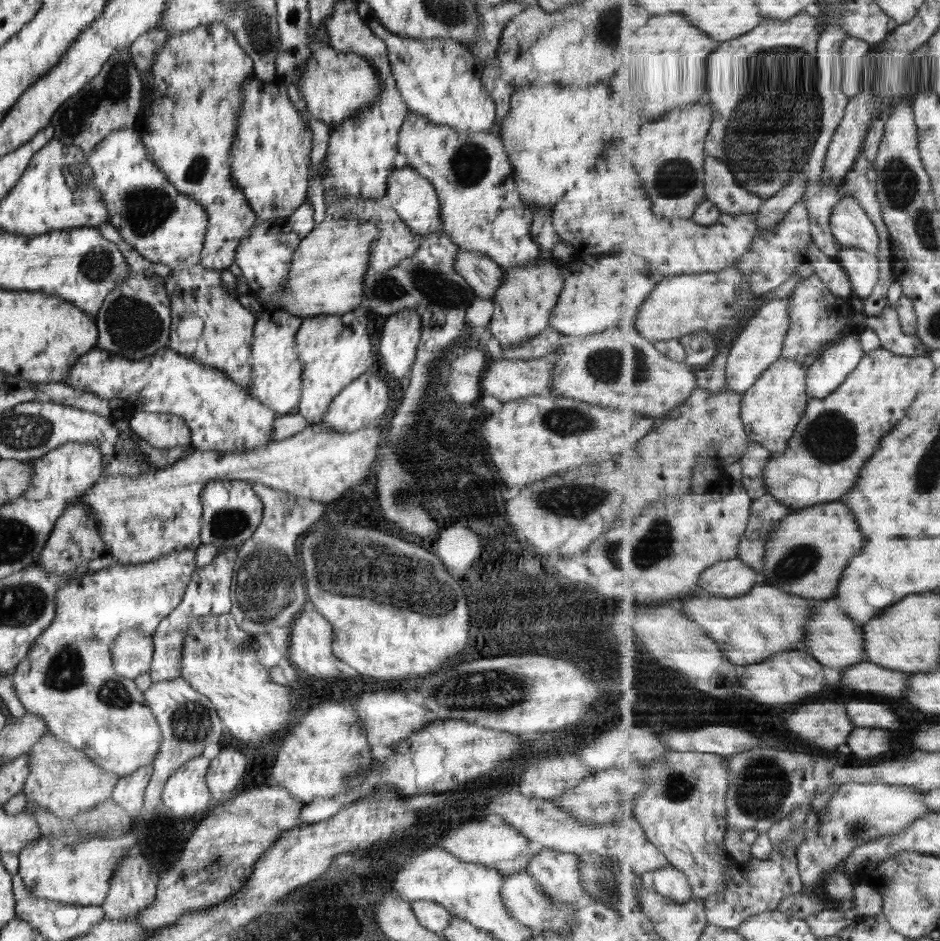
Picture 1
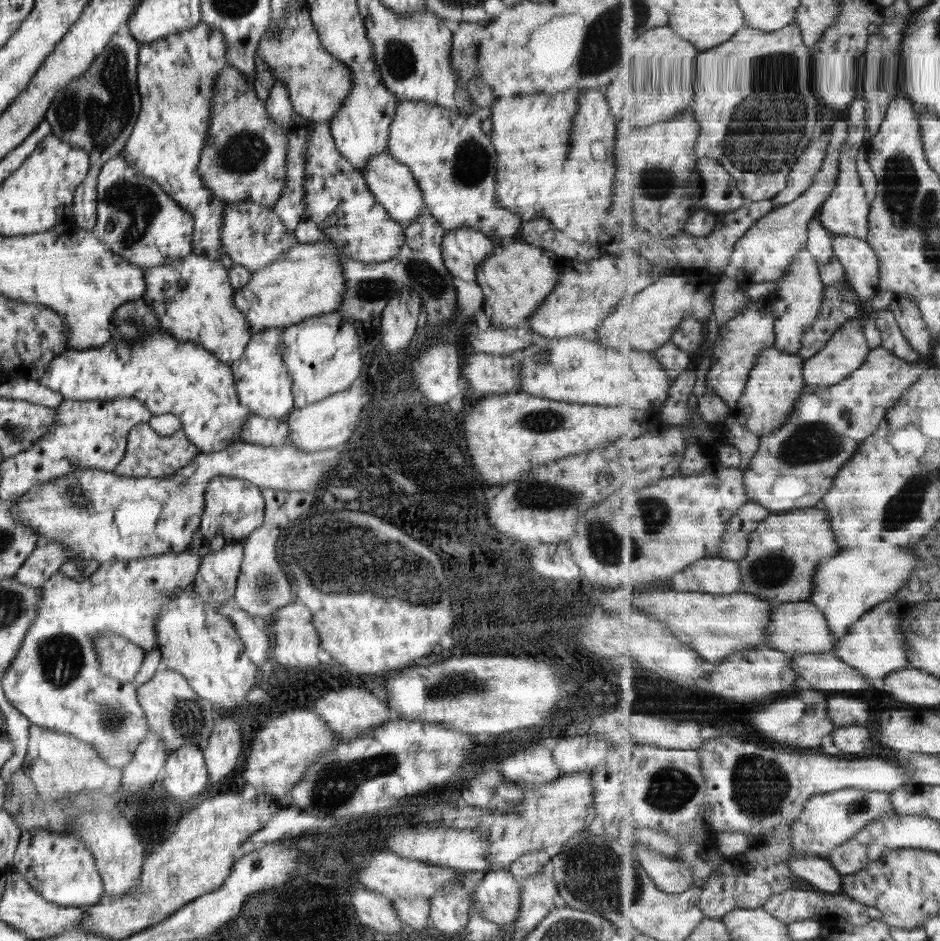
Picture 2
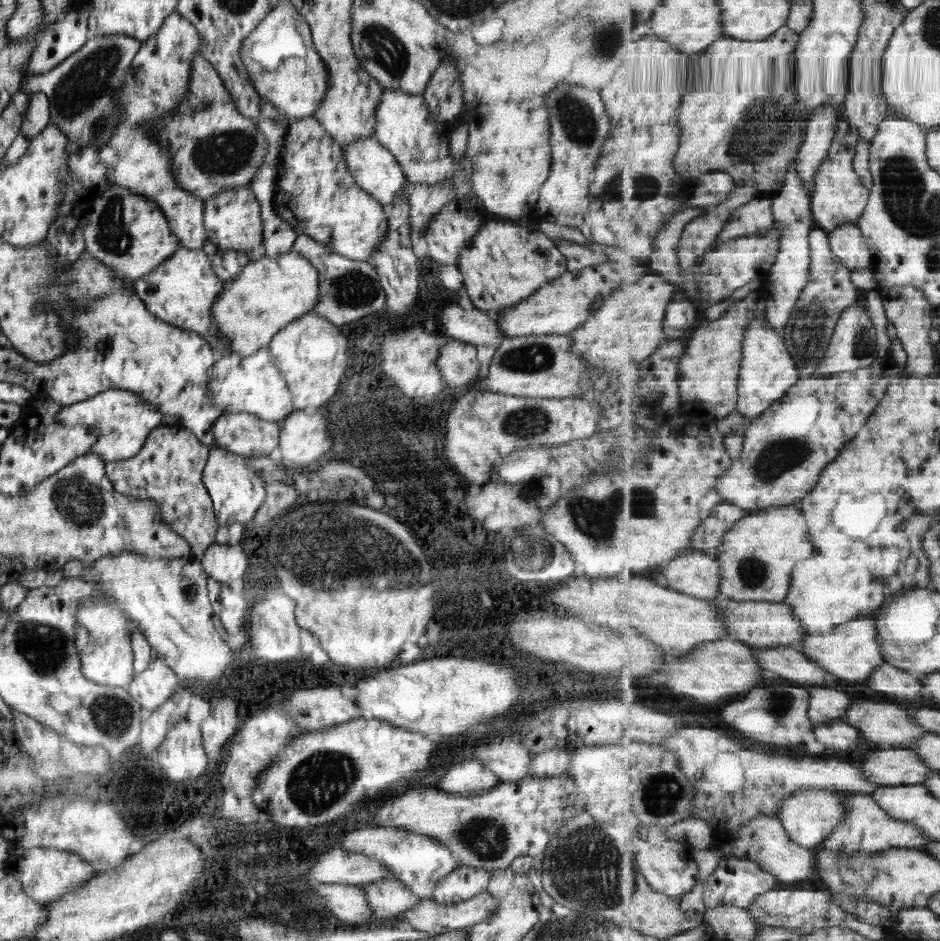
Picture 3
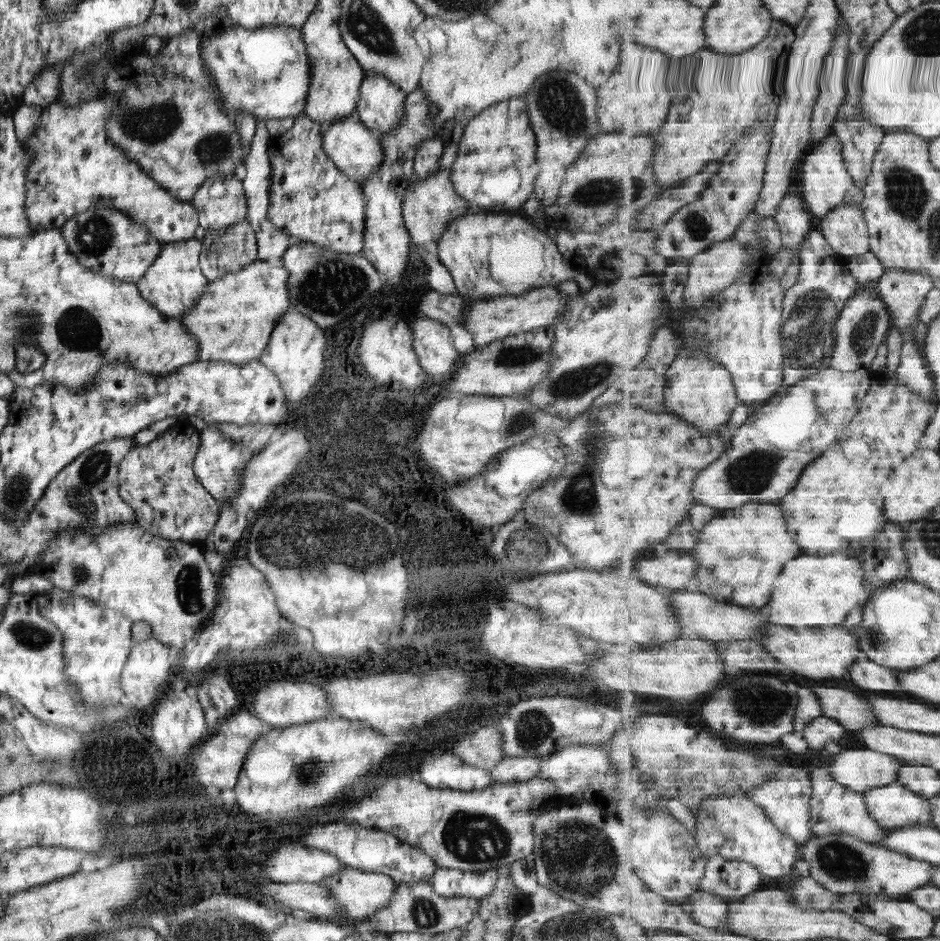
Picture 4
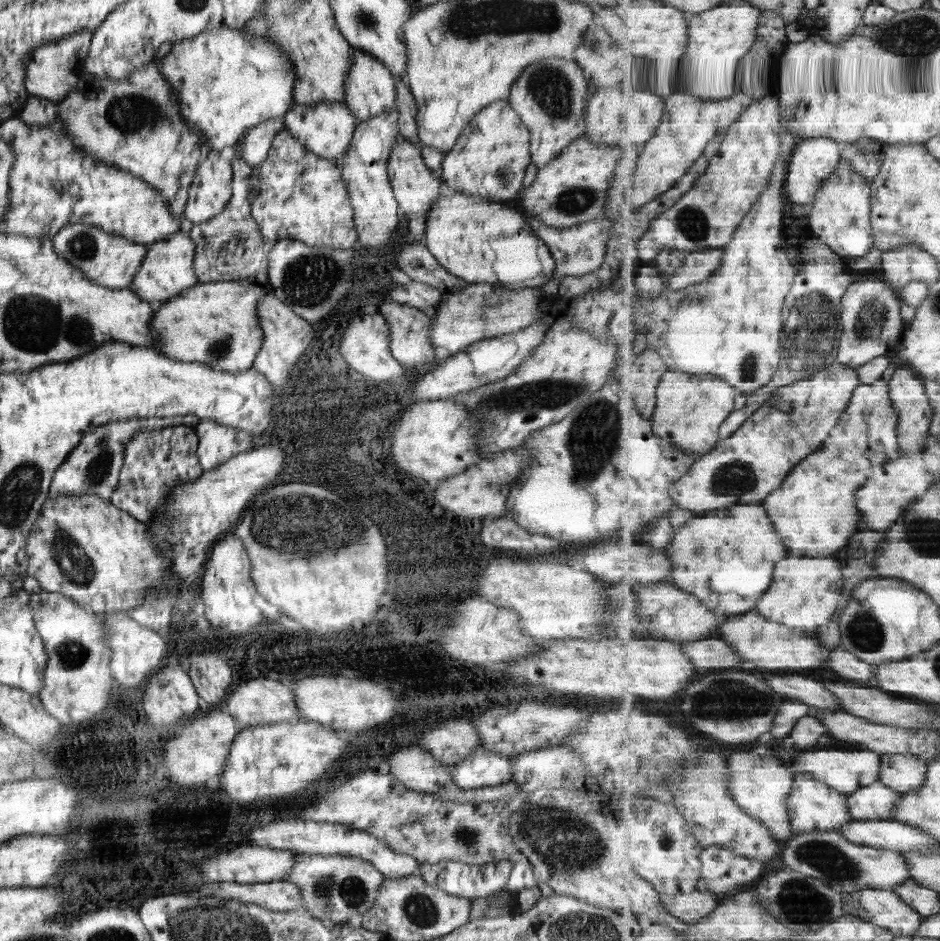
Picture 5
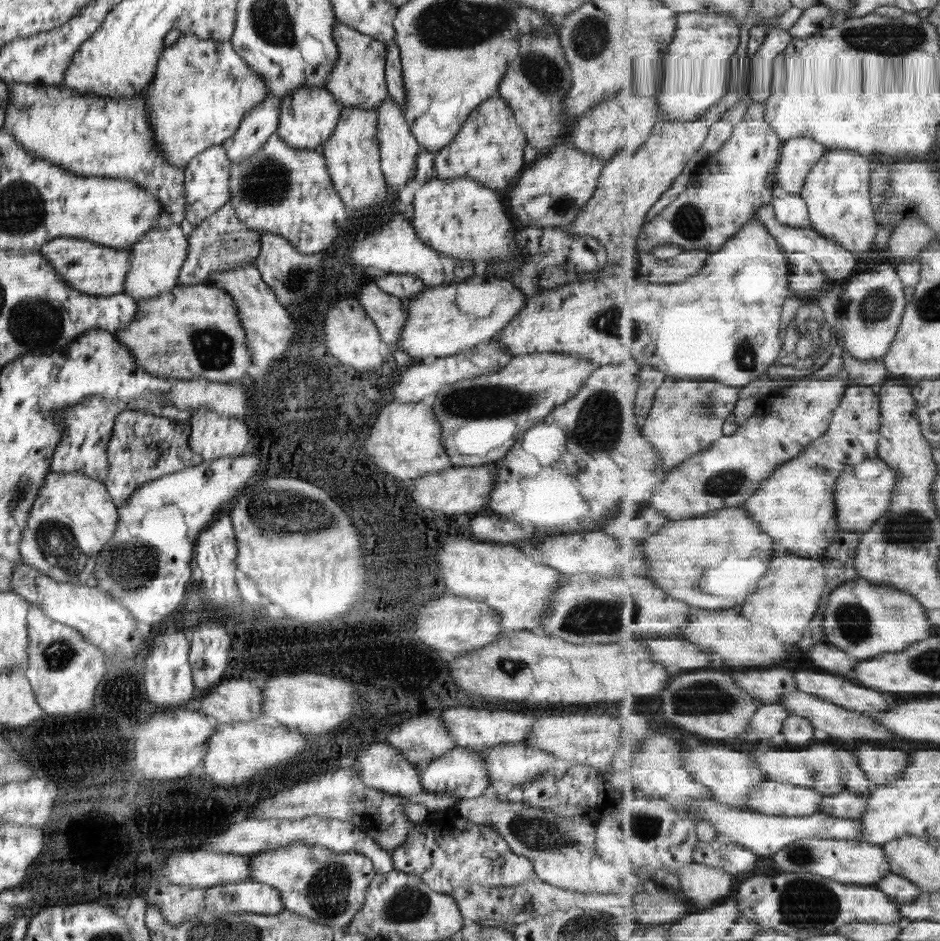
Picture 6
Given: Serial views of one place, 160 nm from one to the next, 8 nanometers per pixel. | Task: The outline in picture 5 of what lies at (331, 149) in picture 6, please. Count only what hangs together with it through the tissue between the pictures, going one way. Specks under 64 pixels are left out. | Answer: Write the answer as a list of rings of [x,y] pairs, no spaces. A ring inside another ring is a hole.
[[[397,110],[390,113],[382,113],[367,121],[357,122],[349,149],[343,153],[343,157],[337,160],[339,174],[345,190],[349,195],[352,208],[352,219],[359,236],[359,242],[365,248],[371,248],[373,252],[382,253],[385,246],[389,244],[393,230],[397,226],[397,214],[399,213],[394,194],[392,193],[387,178],[387,161],[389,151],[395,143],[395,122],[397,121]]]

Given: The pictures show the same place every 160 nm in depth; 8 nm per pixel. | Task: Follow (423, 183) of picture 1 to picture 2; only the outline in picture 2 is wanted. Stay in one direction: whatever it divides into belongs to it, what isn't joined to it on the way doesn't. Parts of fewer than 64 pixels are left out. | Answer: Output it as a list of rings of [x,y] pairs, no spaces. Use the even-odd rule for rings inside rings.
[[[386,151],[371,157],[368,164],[364,164],[363,173],[360,174],[367,190],[395,222],[407,226],[420,215],[422,208],[424,208],[422,192],[417,188],[417,184],[415,184],[407,166],[397,162]]]

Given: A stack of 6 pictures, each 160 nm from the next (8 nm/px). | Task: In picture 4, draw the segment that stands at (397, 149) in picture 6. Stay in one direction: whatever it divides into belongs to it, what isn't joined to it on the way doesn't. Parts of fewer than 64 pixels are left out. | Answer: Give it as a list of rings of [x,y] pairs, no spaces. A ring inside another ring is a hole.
[[[447,169],[439,170],[435,175],[429,175],[427,179],[413,178],[405,190],[401,205],[404,226],[409,233],[410,242],[420,247],[425,247],[426,244],[437,244],[437,240],[440,240],[446,226],[452,220],[468,211],[474,211],[471,204],[455,194]]]

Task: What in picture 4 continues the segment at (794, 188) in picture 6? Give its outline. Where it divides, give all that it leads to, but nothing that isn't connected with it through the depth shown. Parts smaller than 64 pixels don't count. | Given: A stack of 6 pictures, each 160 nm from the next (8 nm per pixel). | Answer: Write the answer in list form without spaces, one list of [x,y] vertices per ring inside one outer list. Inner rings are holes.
[[[836,133],[823,141],[813,144],[805,154],[799,176],[801,194],[810,204],[810,210],[819,218],[827,216],[832,210],[843,206],[848,202],[863,202],[864,189],[855,181],[851,172],[847,169],[844,157],[844,143]]]

